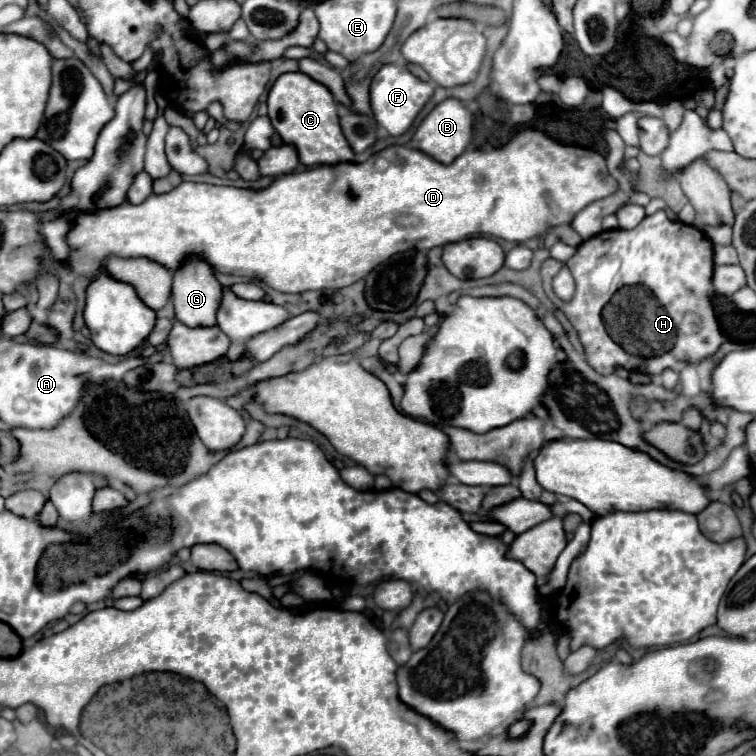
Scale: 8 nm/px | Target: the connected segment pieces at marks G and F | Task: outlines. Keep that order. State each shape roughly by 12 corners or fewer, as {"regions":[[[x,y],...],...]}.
{"regions":[[[192,254],[174,270],[172,302],[186,326],[214,326],[222,286]],[[384,64],[370,84],[378,126],[404,134],[434,84]]]}

